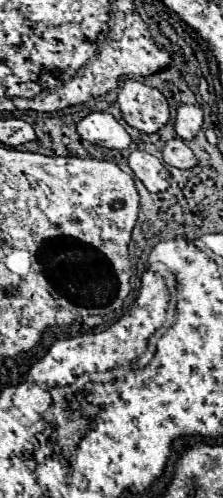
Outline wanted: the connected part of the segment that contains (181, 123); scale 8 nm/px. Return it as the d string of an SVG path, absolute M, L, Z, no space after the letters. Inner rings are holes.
M179 105L175 115L175 131L181 139L193 139L195 133L201 129L203 111L197 105Z

